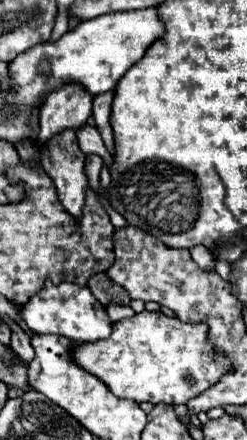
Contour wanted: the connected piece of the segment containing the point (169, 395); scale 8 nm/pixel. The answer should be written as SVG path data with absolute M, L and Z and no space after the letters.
M143 310L141 314L115 322L109 338L73 346L71 358L77 366L109 386L117 398L151 404L187 404L231 368L227 358L211 352L205 332L205 324L183 324L175 316Z

